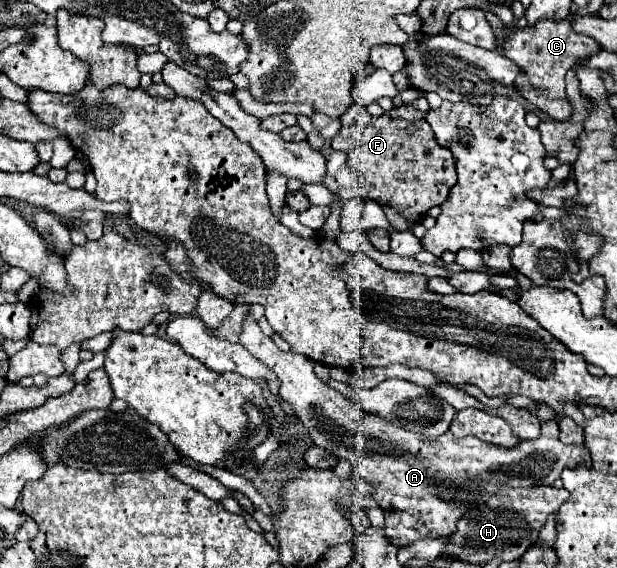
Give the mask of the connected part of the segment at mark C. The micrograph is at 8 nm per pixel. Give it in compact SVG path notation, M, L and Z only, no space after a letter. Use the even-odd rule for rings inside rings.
M564 19L562 23L542 21L536 23L536 27L518 29L504 43L504 55L526 71L526 87L522 87L522 97L538 109L546 107L546 115L558 121L566 121L568 117L572 117L572 103L568 101L564 87L566 71L576 61L588 61L598 51L600 45L592 37L576 35L572 31L570 19Z

